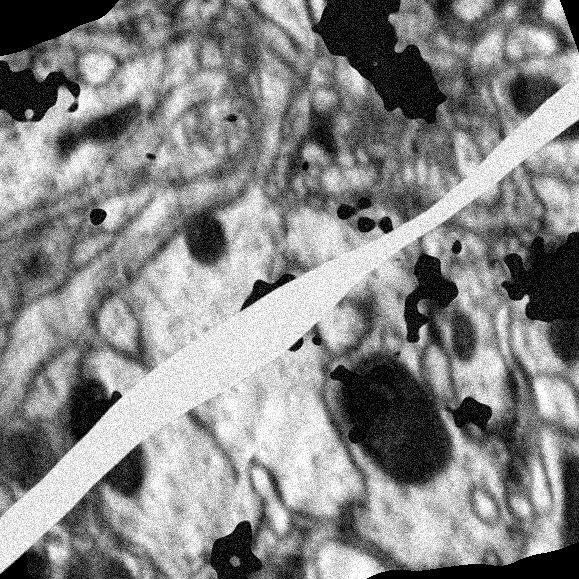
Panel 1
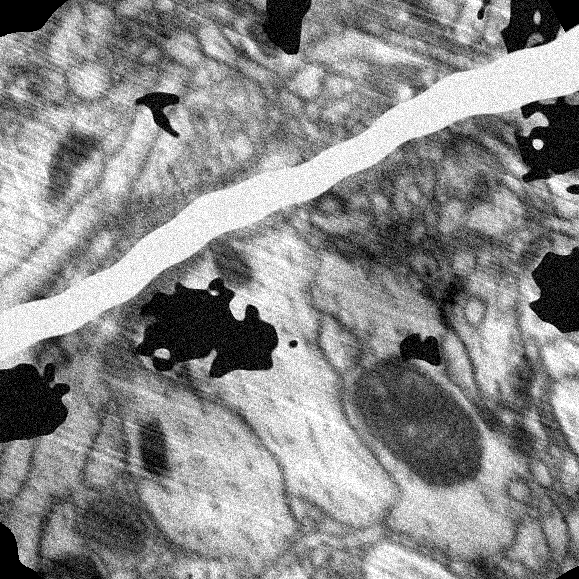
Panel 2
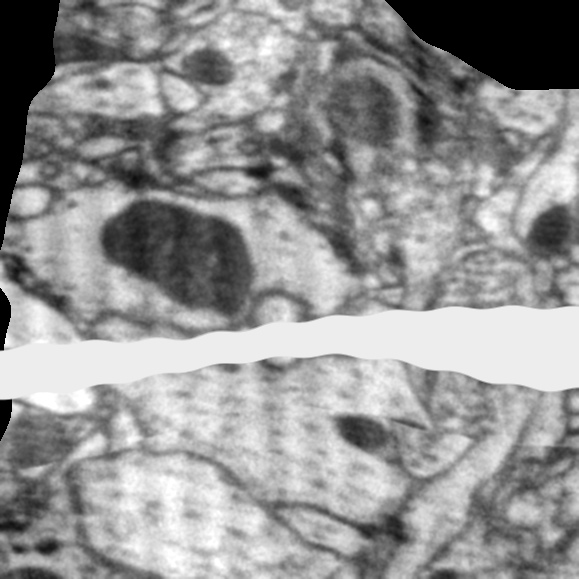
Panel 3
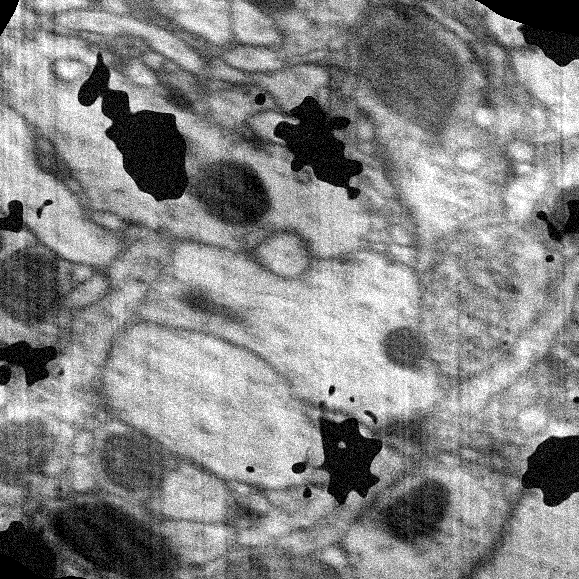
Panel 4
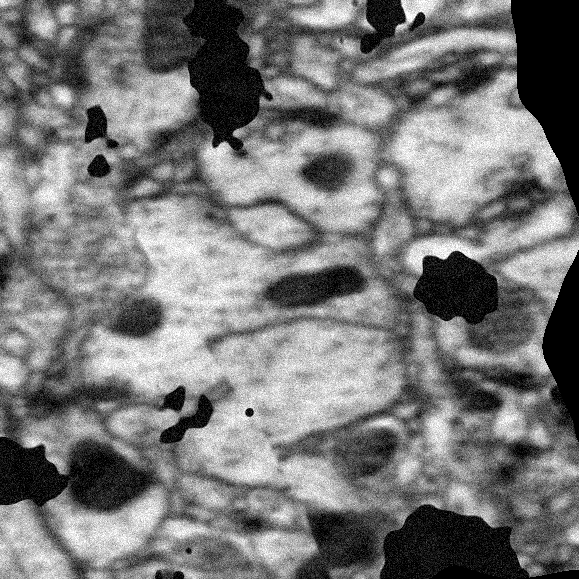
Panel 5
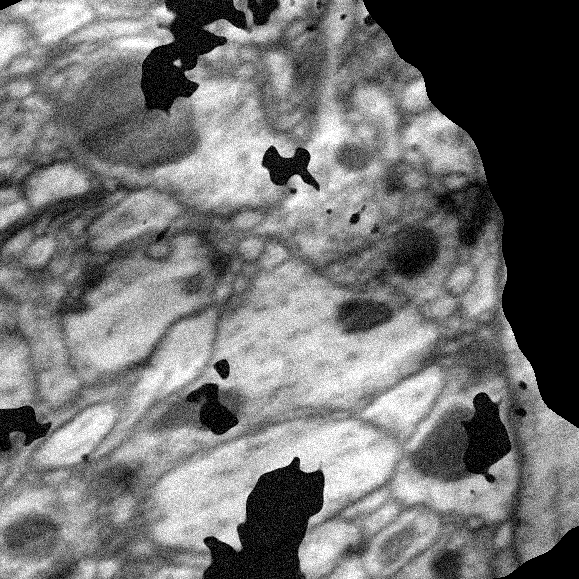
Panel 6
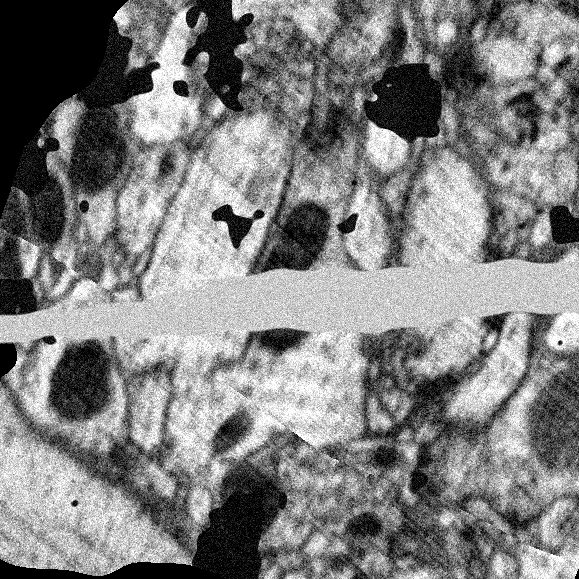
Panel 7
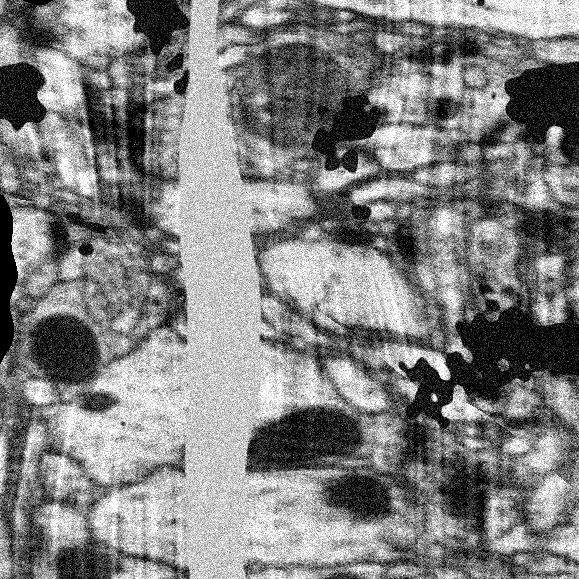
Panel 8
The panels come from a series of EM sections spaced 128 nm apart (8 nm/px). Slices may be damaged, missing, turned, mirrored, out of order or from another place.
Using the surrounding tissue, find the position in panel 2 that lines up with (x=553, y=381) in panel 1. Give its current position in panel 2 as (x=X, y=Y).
(x=576, y=358)

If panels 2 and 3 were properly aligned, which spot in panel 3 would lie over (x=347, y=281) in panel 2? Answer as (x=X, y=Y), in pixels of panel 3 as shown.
(x=328, y=273)

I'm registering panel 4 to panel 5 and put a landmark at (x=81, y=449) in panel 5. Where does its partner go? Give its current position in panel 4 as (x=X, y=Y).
(x=437, y=502)

